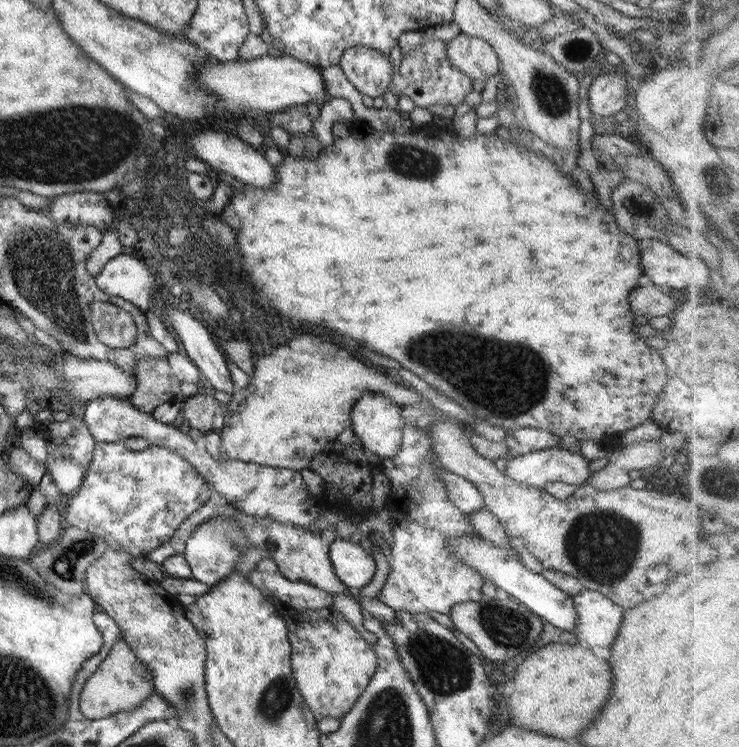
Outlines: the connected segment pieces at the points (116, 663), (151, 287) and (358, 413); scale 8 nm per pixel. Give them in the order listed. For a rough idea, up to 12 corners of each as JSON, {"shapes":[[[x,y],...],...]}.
{"shapes":[[[118,638],[79,696],[84,717],[132,710],[155,692]],[[122,254],[95,277],[105,294],[149,311],[156,278],[143,258]],[[368,392],[352,409],[350,427],[380,458],[400,451],[400,406]]]}

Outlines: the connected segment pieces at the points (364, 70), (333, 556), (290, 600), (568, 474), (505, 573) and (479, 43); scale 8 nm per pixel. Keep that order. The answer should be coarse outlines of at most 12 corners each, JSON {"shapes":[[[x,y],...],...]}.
{"shapes":[[[366,46],[339,60],[346,78],[364,95],[390,90],[389,54]],[[336,539],[329,558],[350,590],[374,578],[374,557],[352,540]],[[262,558],[250,584],[297,611],[326,608],[332,593],[288,580]],[[562,445],[508,459],[504,475],[539,489],[581,486],[591,460]],[[478,537],[448,544],[484,582],[569,632],[574,599],[519,554]],[[460,33],[446,42],[450,63],[485,80],[500,73],[486,40]]]}

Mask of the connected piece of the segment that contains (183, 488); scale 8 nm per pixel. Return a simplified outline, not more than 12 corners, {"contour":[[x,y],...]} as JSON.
{"contour":[[97,442],[66,527],[146,557],[210,499],[164,446]]}

